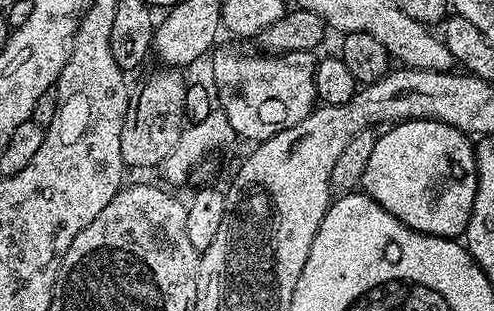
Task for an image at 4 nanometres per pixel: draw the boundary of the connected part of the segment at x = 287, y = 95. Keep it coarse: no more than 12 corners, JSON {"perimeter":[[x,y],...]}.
{"perimeter":[[315,52],[209,60],[233,134],[253,141],[304,121]]}

